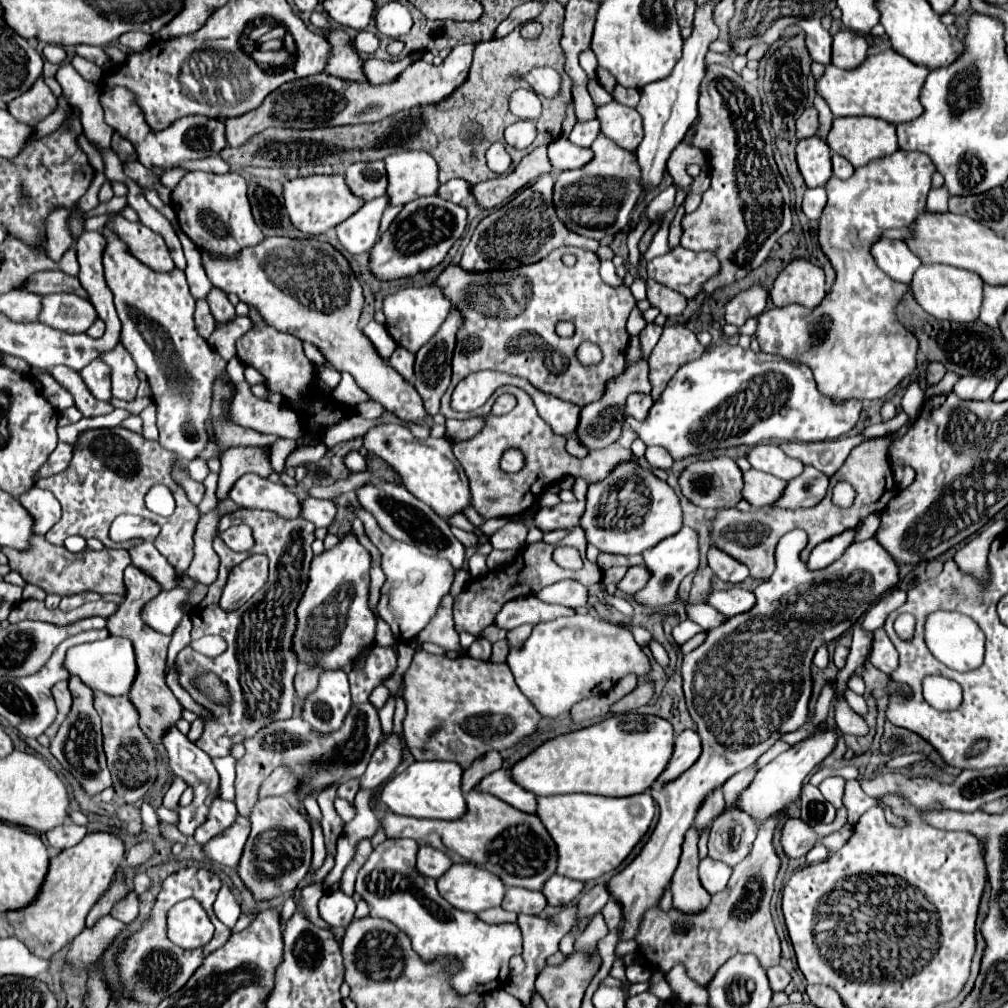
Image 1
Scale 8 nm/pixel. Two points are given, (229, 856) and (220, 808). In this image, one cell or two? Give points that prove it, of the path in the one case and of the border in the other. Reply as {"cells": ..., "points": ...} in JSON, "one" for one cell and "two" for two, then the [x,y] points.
{"cells":"two","points":[[203,845],[230,830],[240,815]]}

